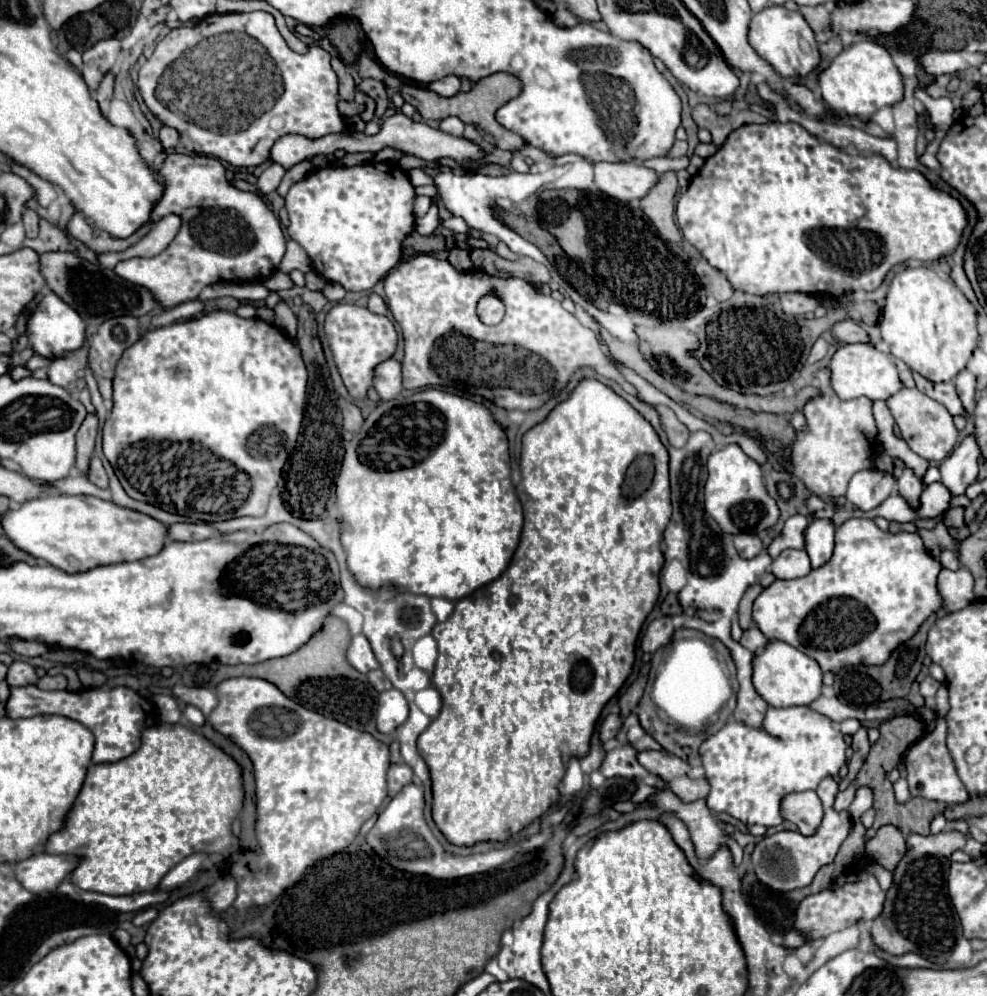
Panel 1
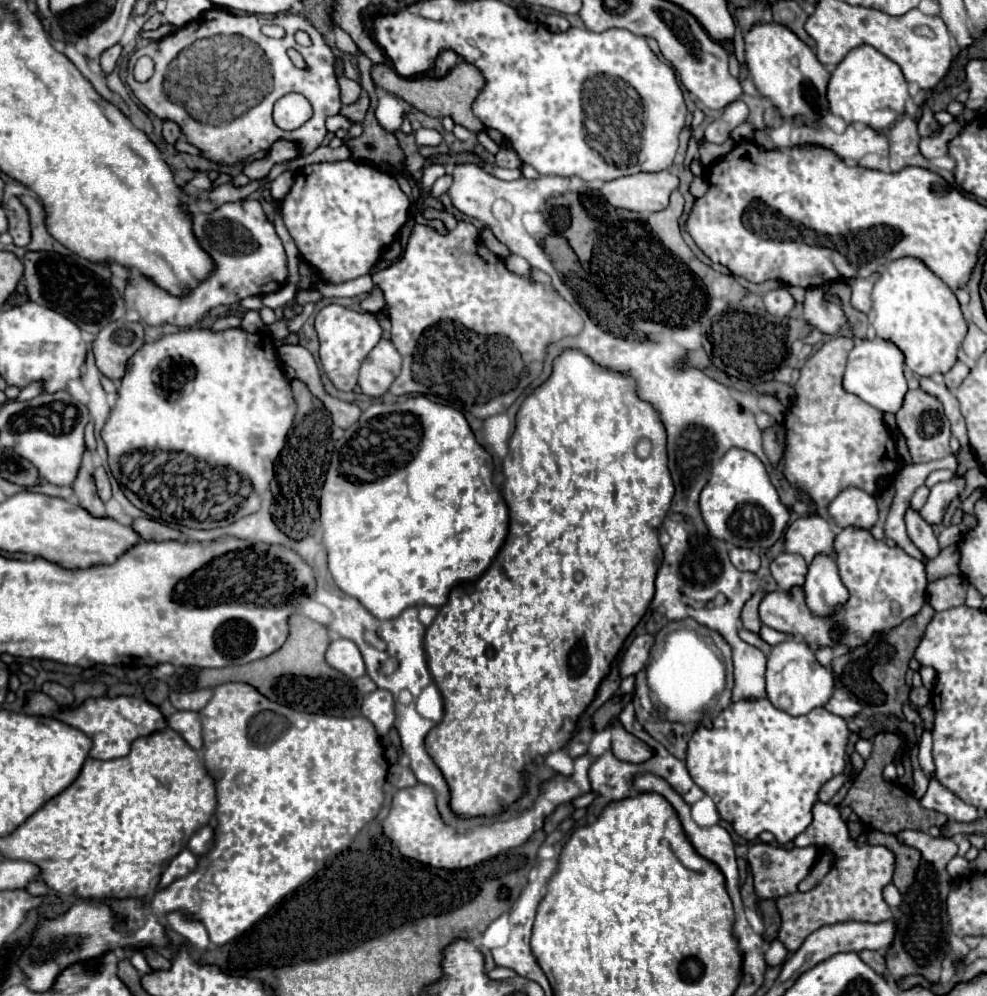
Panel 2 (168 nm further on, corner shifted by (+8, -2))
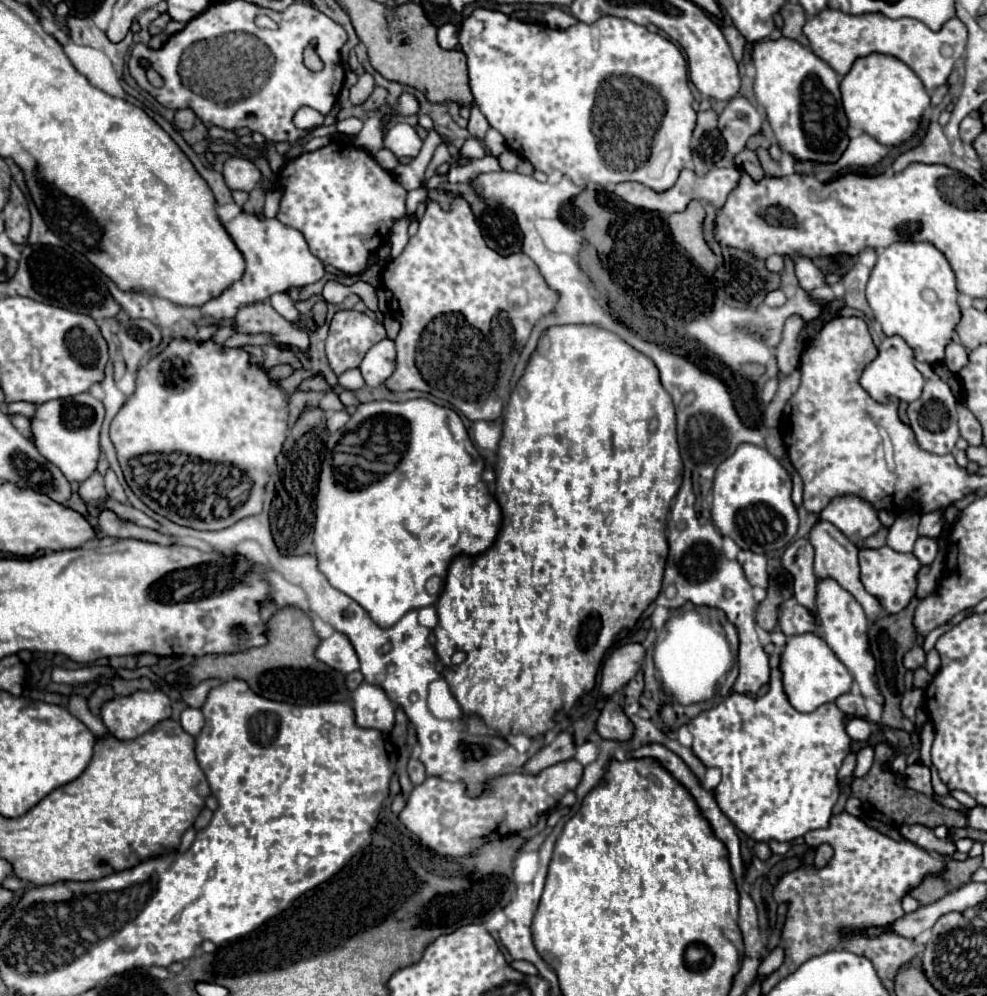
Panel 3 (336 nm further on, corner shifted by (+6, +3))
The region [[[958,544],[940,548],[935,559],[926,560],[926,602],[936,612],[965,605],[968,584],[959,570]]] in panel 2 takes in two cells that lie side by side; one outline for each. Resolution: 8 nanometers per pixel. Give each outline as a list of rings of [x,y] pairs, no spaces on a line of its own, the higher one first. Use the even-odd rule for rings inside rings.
[[[958,544],[940,548],[935,559],[926,560],[925,570],[927,582],[938,581],[942,577],[960,575],[960,552]]]
[[[960,575],[942,577],[938,581],[928,582],[926,602],[936,612],[965,605],[968,584]]]

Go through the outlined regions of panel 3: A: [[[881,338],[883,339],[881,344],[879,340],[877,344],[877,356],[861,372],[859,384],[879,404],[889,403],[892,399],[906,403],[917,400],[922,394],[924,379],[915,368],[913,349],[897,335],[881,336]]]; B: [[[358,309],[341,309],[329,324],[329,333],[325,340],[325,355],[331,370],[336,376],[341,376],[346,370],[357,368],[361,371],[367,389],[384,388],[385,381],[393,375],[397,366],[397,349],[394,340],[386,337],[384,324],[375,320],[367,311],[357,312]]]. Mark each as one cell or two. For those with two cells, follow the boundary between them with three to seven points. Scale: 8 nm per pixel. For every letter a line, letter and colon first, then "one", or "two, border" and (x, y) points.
A: one
B: two, border (385, 336), (364, 354), (358, 368)

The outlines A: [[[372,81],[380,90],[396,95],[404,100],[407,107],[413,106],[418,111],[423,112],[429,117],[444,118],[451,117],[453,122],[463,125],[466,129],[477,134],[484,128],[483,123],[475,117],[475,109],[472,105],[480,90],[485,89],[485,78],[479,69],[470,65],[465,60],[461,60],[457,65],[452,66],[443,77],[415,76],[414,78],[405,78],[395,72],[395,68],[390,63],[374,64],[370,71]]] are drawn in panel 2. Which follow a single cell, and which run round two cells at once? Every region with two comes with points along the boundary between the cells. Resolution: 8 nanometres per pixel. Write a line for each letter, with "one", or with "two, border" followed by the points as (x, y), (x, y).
A: one

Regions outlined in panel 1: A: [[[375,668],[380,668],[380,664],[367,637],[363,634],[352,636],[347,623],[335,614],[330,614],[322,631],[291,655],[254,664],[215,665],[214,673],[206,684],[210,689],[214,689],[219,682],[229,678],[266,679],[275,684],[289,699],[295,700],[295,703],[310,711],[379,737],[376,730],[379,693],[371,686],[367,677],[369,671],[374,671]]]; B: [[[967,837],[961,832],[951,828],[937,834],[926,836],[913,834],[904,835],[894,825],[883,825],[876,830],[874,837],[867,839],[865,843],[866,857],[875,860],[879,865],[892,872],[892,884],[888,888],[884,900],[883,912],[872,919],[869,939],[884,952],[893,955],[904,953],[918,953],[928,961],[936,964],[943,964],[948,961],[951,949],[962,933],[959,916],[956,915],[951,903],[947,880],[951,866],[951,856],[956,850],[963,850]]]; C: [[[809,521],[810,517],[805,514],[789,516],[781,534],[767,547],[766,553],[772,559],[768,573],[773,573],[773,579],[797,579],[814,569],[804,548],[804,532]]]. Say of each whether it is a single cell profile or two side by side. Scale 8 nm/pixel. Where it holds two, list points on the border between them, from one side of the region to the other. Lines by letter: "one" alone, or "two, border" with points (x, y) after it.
A: two, border (352, 636), (346, 648), (346, 658), (357, 670), (366, 674)
B: two, border (906, 836), (905, 852), (892, 871)
C: two, border (803, 548), (786, 548), (772, 560)

